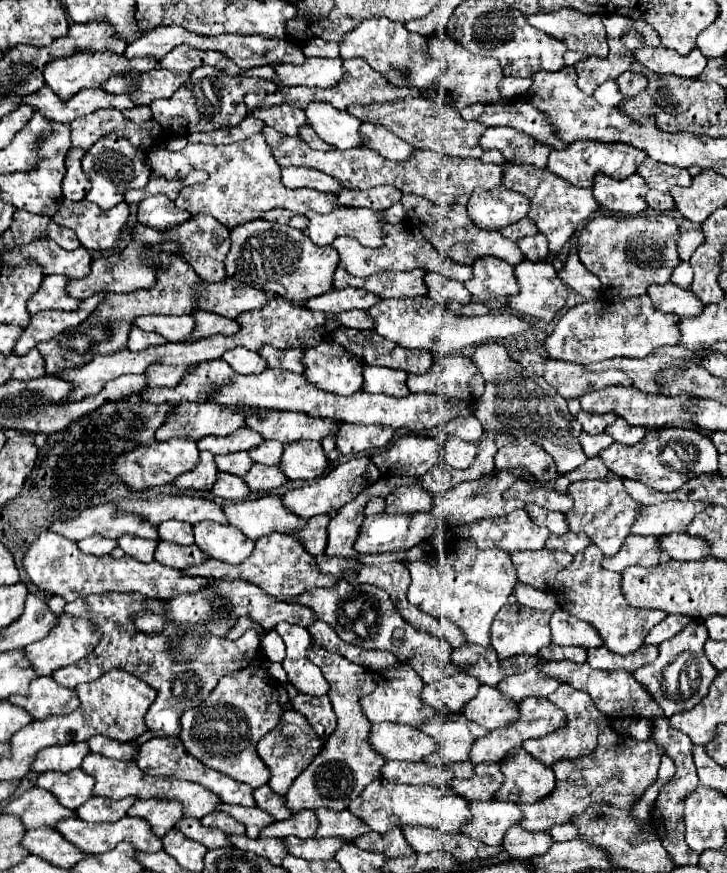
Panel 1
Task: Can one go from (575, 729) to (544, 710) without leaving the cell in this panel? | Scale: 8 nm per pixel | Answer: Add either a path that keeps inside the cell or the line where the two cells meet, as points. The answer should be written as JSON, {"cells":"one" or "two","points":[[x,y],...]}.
{"cells":"two","points":[[522,746],[528,739],[542,738],[544,735],[565,726],[566,714],[561,709],[558,709],[548,698]]}

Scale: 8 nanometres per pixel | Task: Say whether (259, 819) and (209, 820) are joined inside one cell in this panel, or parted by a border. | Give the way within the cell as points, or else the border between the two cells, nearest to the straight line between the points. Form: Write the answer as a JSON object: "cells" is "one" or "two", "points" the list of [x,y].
{"cells":"two","points":[[215,810],[226,812],[238,823],[242,823],[245,827],[245,834]]}

